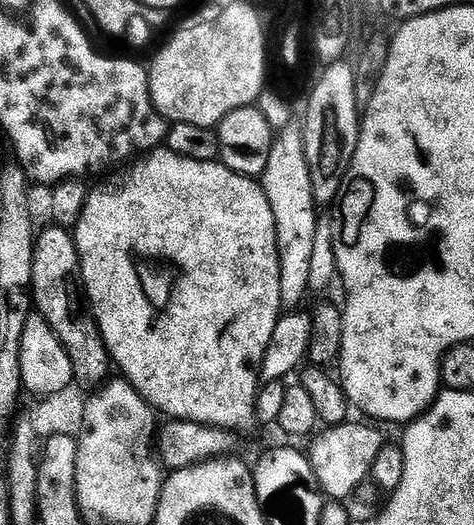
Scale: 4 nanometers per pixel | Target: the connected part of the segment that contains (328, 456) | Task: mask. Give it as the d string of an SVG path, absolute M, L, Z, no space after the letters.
M353 423L326 427L322 436L312 437L314 440L309 448L307 462L313 468L313 480L318 489L330 501L348 501L348 496L350 499L357 488L370 479L369 471L372 470L373 463L378 463L381 454L383 441L380 434L365 424Z

